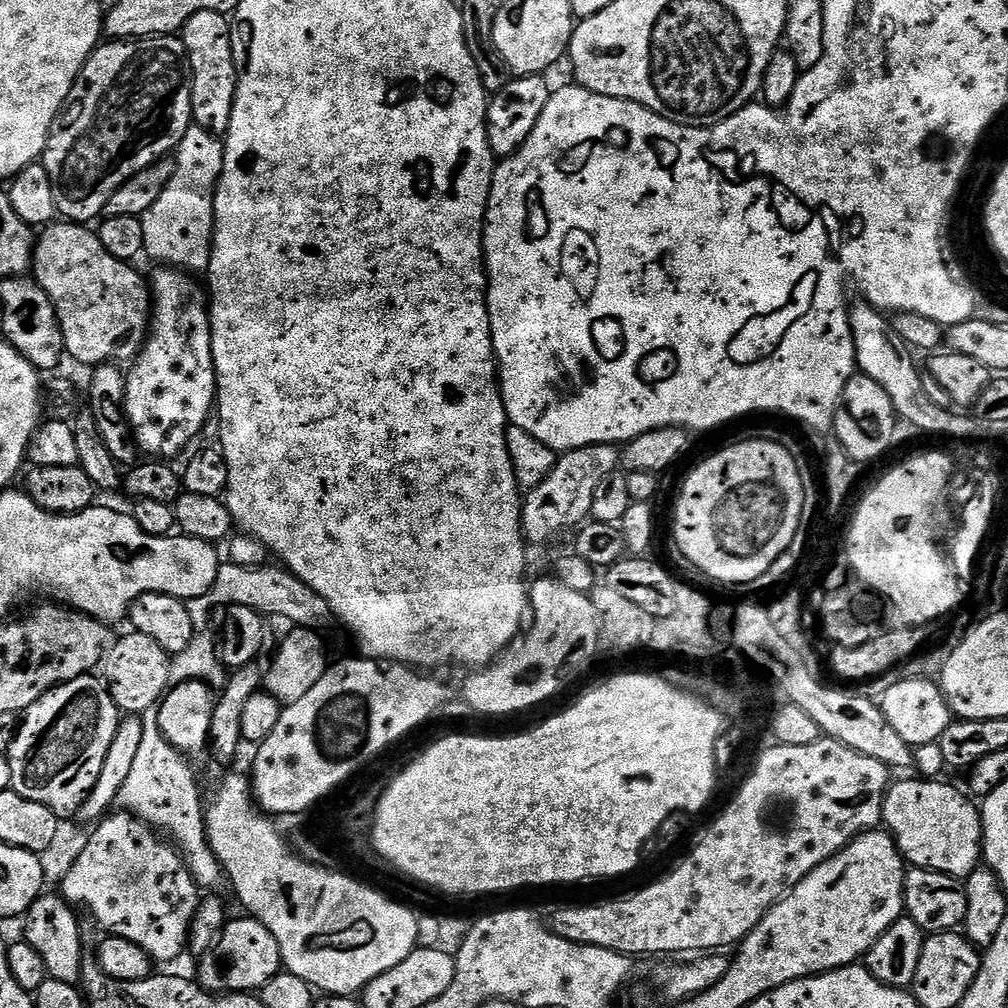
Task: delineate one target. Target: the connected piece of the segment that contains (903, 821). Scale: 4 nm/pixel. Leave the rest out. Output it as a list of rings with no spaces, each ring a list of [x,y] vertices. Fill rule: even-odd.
[[[940,778],[900,780],[884,793],[882,824],[912,868],[966,878],[982,860],[984,821],[975,799]]]

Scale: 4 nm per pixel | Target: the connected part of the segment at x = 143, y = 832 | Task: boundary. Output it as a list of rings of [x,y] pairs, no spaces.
[[[127,814],[109,815],[91,829],[92,837],[64,876],[62,895],[69,904],[89,912],[105,933],[121,936],[146,950],[157,965],[168,964],[186,952],[192,919],[202,899],[201,889],[185,864],[183,855],[167,839],[161,838],[147,824]]]

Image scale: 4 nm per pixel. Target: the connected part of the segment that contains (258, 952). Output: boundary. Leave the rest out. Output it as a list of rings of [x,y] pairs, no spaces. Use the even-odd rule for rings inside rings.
[[[251,918],[244,920],[229,919],[221,928],[211,948],[199,957],[201,988],[213,994],[252,994],[266,986],[270,978],[282,971],[282,961],[278,942],[274,942],[274,934],[262,926],[262,922]]]

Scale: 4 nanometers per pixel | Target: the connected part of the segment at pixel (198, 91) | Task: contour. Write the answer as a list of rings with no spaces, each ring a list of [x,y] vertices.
[[[202,10],[191,16],[184,24],[182,39],[192,82],[193,125],[210,134],[223,137],[230,126],[230,114],[234,110],[236,93],[236,63],[229,17],[222,12]]]

